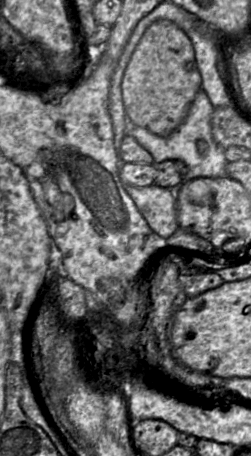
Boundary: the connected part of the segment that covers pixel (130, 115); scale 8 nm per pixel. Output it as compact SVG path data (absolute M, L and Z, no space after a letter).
M158 20L144 32L125 69L122 96L127 120L166 137L185 120L202 79L190 38L175 23Z

